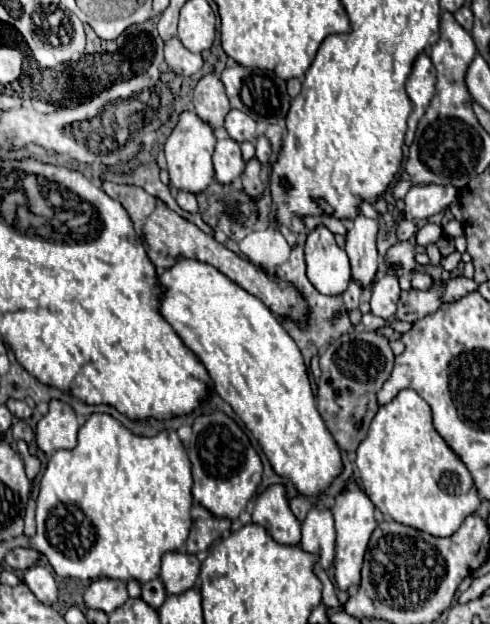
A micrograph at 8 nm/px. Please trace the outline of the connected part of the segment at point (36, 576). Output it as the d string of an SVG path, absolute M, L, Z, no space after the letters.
M32 566L26 570L24 574L24 582L26 586L32 590L32 594L44 602L44 604L56 604L58 600L58 588L56 588L56 582L54 582L54 576L42 568L42 566Z

